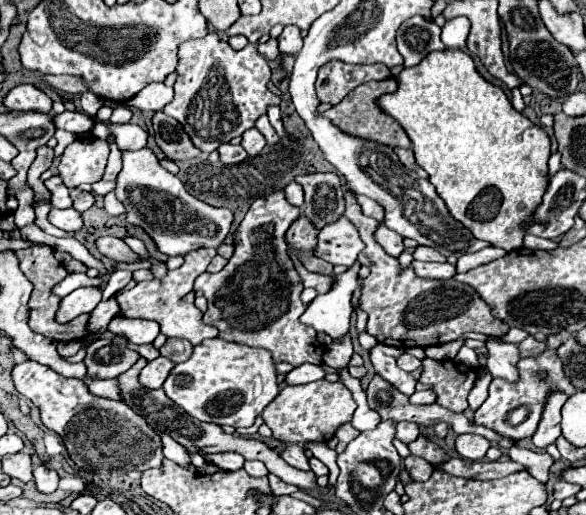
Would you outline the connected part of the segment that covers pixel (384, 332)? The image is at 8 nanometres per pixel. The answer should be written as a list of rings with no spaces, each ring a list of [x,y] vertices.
[[[345,190],[345,218],[353,222],[359,230],[365,248],[359,254],[359,264],[367,266],[371,274],[363,280],[361,296],[359,296],[359,310],[367,312],[367,332],[375,336],[381,344],[397,346],[397,348],[411,348],[411,346],[433,346],[457,340],[467,332],[481,332],[489,336],[503,336],[509,326],[497,320],[485,300],[467,284],[455,280],[425,280],[417,278],[411,268],[401,270],[397,258],[389,256],[375,240],[373,230],[379,226],[377,220],[365,216],[353,192]]]

